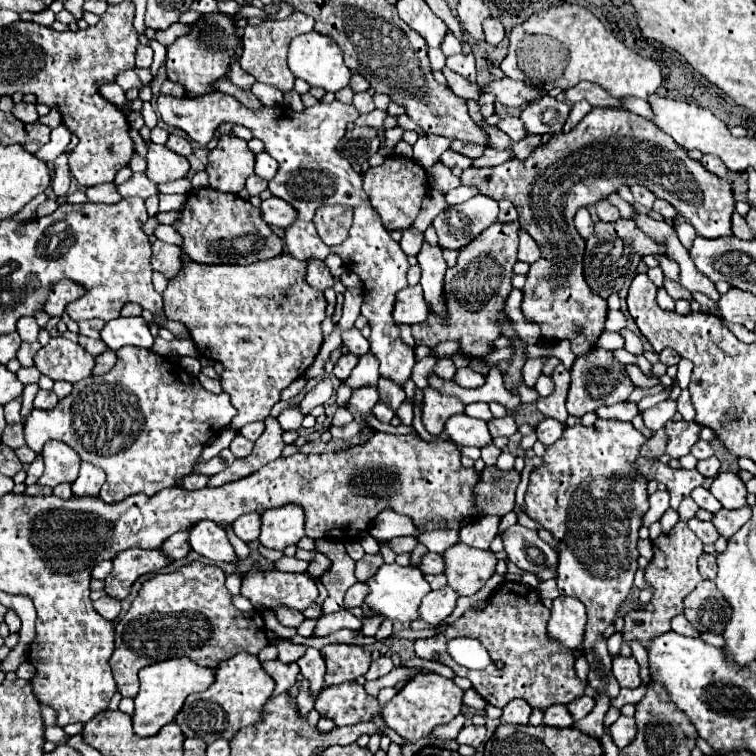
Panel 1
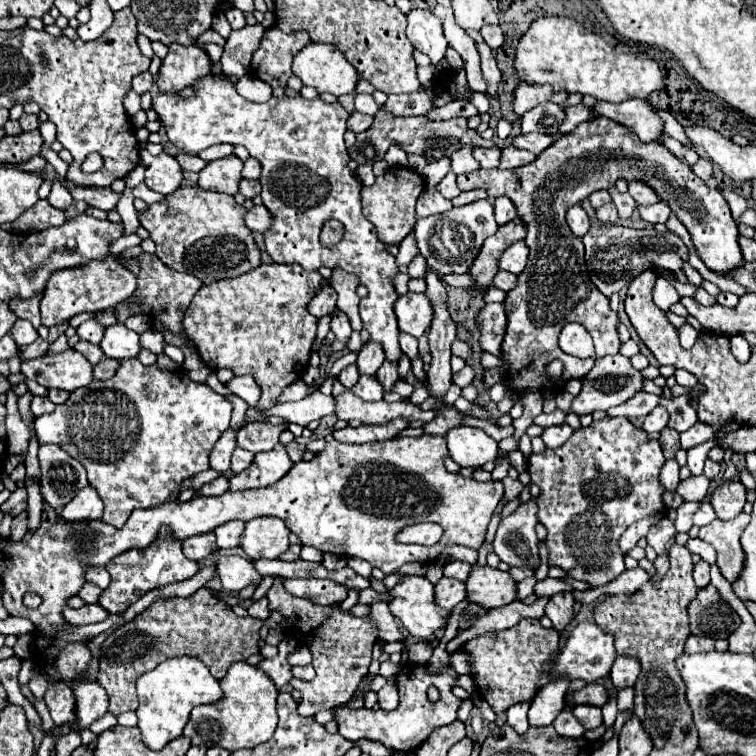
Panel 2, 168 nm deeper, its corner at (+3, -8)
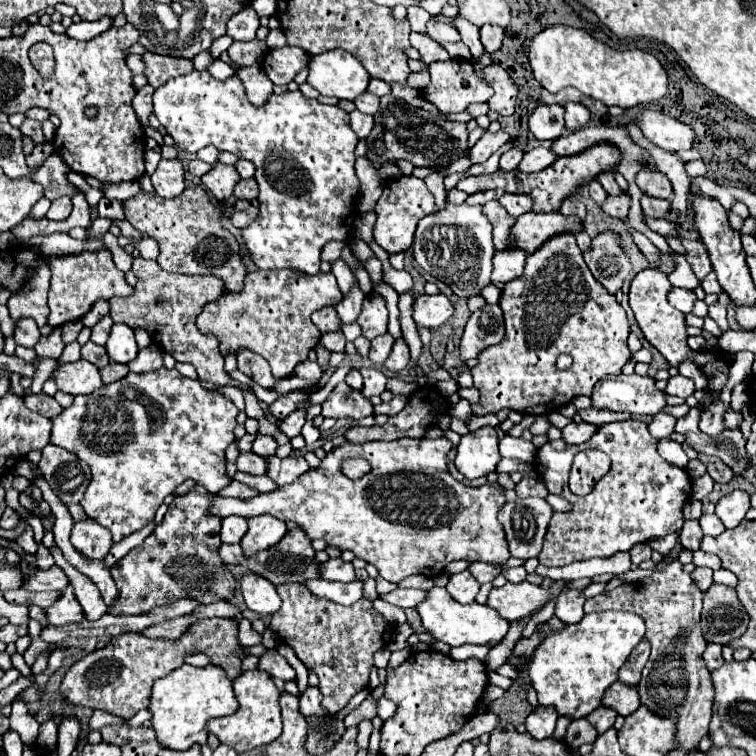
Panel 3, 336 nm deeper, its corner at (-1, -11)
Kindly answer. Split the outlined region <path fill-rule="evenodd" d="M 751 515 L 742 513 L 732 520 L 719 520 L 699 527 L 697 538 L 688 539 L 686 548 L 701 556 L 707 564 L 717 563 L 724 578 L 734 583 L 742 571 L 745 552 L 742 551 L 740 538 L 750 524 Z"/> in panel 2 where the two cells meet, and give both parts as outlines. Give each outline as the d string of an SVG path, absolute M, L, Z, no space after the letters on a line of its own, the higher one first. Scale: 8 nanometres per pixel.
M742 511L732 520L719 520L716 517L710 524L699 527L697 538L712 544L716 551L718 568L730 583L738 579L745 562L745 552L742 551L740 538L750 521L751 515Z
M700 538L688 539L686 548L689 548L690 552L701 556L702 560L706 561L707 564L717 563L717 555L712 544L705 542Z

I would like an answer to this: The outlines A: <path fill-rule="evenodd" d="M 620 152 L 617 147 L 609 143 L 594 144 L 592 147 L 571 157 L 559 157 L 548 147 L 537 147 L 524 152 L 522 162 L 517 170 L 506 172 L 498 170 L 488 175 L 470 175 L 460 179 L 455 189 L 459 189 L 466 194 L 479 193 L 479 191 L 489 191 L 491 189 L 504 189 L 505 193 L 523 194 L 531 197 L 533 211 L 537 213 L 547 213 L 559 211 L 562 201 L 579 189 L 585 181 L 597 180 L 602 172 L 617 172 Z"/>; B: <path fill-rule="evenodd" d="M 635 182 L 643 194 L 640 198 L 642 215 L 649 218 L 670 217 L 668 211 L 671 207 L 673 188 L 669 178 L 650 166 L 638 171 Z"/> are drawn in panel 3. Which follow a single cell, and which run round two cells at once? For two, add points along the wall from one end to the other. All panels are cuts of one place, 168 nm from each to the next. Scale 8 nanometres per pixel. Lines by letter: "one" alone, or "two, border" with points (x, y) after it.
A: two, border (557, 156), (548, 166), (540, 170), (531, 172), (516, 170)
B: two, border (643, 194), (657, 198), (670, 200)

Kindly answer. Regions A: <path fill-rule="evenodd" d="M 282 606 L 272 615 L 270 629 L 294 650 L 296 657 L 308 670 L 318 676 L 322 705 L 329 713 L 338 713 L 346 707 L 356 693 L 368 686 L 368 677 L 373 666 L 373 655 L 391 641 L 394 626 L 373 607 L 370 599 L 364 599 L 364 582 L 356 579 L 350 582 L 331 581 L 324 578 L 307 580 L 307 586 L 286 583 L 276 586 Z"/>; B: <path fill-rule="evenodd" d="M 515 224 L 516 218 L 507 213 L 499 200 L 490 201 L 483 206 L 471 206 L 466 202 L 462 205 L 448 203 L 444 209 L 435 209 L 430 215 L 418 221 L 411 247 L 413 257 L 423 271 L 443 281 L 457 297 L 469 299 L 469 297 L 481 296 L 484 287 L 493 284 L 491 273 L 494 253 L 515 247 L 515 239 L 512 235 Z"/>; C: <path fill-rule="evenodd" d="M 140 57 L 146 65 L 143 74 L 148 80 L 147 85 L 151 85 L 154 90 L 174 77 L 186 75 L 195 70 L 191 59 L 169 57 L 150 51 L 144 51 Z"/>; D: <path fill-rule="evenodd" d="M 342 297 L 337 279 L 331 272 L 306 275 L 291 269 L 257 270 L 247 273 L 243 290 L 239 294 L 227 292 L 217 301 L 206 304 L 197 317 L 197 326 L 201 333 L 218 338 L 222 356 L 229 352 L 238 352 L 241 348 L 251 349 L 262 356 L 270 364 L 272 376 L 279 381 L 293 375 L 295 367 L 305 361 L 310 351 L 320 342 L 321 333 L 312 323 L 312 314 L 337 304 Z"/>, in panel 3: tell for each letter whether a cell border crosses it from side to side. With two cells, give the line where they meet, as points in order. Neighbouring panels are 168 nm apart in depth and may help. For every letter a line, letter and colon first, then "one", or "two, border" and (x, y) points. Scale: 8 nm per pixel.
A: two, border (307, 586), (316, 596), (340, 604), (349, 605), (363, 598)
B: two, border (483, 206), (482, 211), (492, 228), (492, 243), (495, 251)
C: one
D: one

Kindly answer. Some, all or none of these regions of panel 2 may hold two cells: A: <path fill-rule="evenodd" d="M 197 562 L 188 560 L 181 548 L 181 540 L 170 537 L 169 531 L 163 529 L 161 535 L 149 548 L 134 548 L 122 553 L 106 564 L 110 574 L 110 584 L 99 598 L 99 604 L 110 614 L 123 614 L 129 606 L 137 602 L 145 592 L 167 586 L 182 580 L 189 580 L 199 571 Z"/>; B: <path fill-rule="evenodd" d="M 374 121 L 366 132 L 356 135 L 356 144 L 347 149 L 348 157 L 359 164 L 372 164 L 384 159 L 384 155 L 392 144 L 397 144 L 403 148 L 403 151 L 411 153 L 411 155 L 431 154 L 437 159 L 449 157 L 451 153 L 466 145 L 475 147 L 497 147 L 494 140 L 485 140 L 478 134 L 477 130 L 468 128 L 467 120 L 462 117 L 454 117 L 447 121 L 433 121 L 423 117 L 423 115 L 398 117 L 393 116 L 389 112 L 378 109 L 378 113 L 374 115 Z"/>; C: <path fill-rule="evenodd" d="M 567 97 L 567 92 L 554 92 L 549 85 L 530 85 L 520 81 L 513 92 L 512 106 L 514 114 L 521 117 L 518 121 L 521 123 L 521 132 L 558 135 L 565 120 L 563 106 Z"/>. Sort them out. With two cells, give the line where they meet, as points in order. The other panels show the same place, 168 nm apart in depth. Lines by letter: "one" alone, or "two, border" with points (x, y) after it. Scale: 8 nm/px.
A: one
B: one
C: two, border (562, 107), (553, 101), (546, 101), (535, 105), (520, 116)

